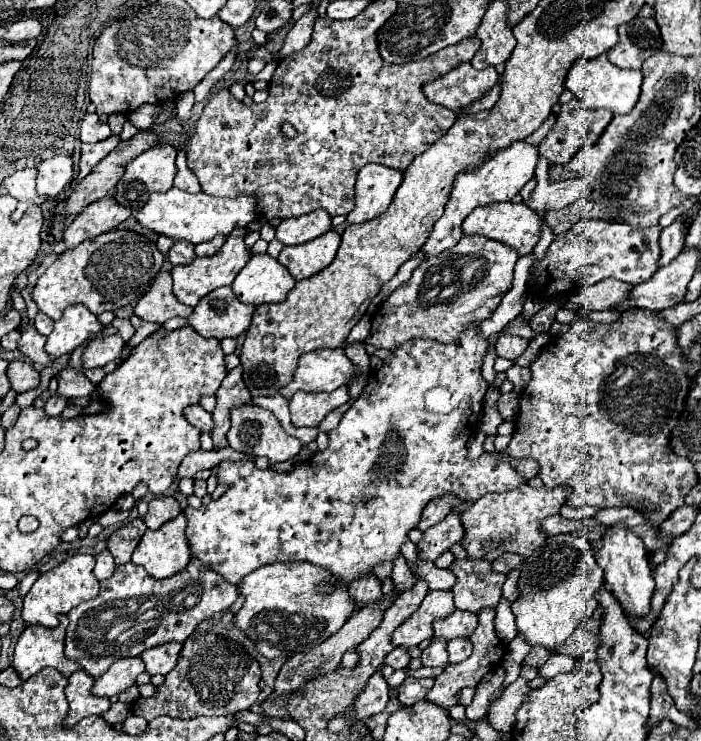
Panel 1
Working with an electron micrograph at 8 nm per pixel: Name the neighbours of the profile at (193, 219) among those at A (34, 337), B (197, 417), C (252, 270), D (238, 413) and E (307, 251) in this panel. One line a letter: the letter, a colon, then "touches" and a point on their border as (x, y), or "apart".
A: apart
B: apart
C: apart
D: apart
E: apart

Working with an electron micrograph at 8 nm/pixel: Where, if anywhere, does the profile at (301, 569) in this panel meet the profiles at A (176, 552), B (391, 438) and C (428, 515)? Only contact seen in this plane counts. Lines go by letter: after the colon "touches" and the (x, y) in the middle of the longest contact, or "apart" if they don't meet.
A: apart
B: touches (292, 561)
C: apart

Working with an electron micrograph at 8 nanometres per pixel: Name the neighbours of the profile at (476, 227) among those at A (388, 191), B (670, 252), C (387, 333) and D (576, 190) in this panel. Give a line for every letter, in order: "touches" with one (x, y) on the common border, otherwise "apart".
A: apart
B: apart
C: touches (495, 241)
D: touches (533, 209)

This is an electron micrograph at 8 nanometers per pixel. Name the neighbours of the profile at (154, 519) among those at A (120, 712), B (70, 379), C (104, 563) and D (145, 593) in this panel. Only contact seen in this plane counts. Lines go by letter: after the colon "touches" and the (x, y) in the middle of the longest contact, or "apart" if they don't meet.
A: apart
B: apart
C: apart
D: apart

